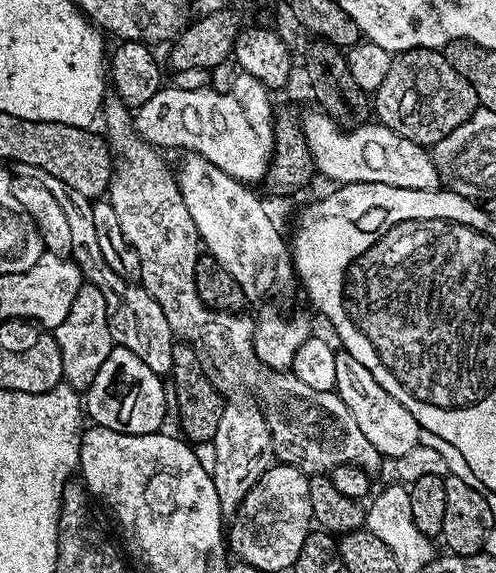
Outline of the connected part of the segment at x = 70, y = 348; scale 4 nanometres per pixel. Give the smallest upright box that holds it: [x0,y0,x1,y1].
[54,284,114,392]

